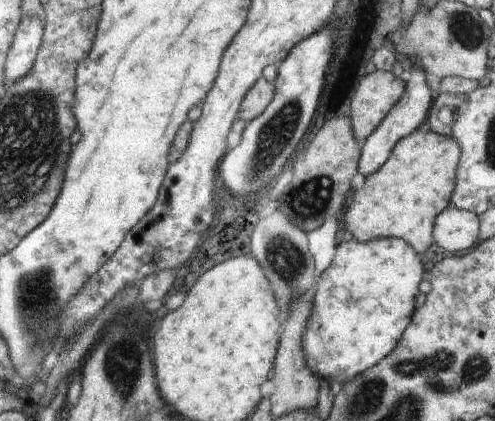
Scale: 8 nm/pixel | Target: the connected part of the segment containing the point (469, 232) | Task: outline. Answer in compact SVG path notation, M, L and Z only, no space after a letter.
M452 204L435 218L434 242L452 254L470 250L478 233L478 215L466 209L457 209Z

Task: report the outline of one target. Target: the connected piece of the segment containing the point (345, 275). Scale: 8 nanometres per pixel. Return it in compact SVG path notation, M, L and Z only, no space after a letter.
M353 238L338 244L332 264L320 275L312 300L311 317L302 337L308 368L318 378L344 384L376 366L396 348L404 329L410 324L415 298L420 292L418 286L424 278L426 272L420 254L405 240L375 238L360 242Z

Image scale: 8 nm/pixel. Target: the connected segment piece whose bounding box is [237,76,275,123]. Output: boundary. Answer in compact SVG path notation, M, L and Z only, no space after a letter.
M261 76L242 99L237 119L249 123L258 118L274 98L275 86Z

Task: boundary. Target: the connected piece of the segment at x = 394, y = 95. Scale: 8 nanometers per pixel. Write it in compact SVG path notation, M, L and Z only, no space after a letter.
M376 70L360 81L352 97L348 117L360 146L378 128L404 93L404 78L396 77L392 71Z

